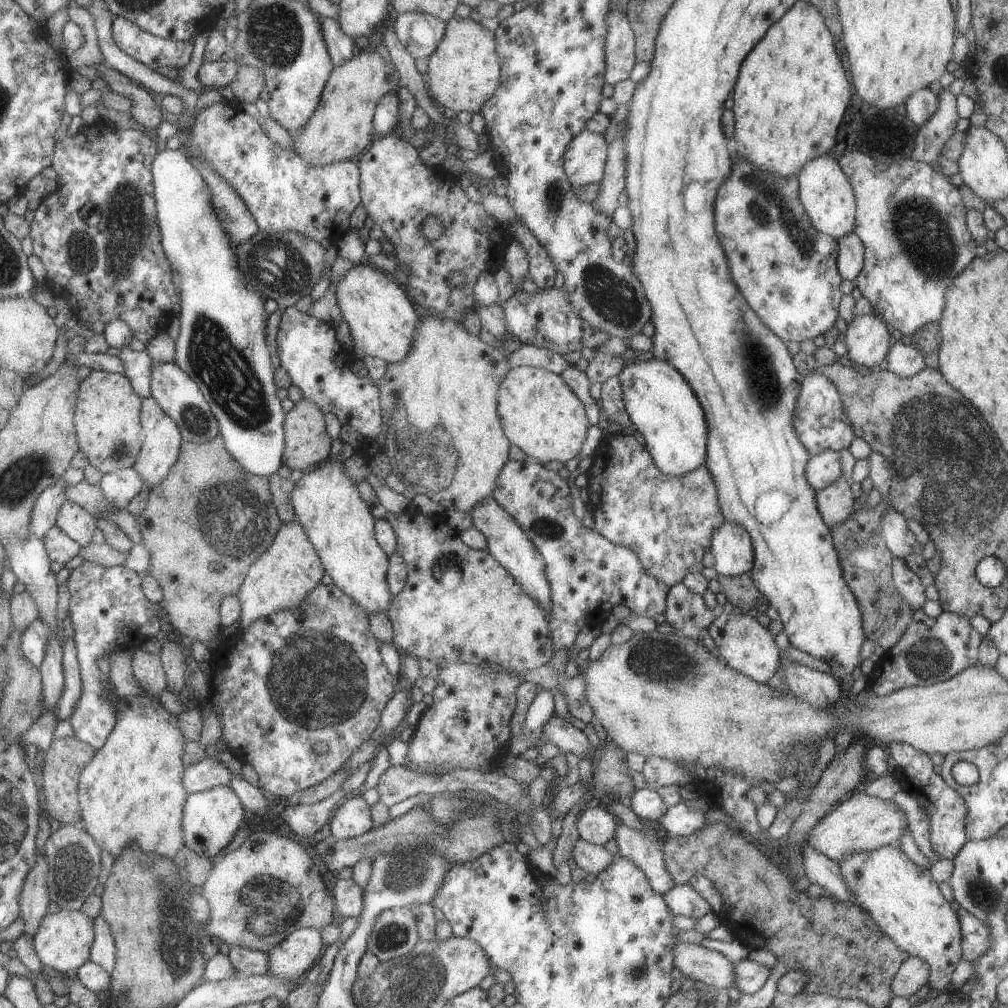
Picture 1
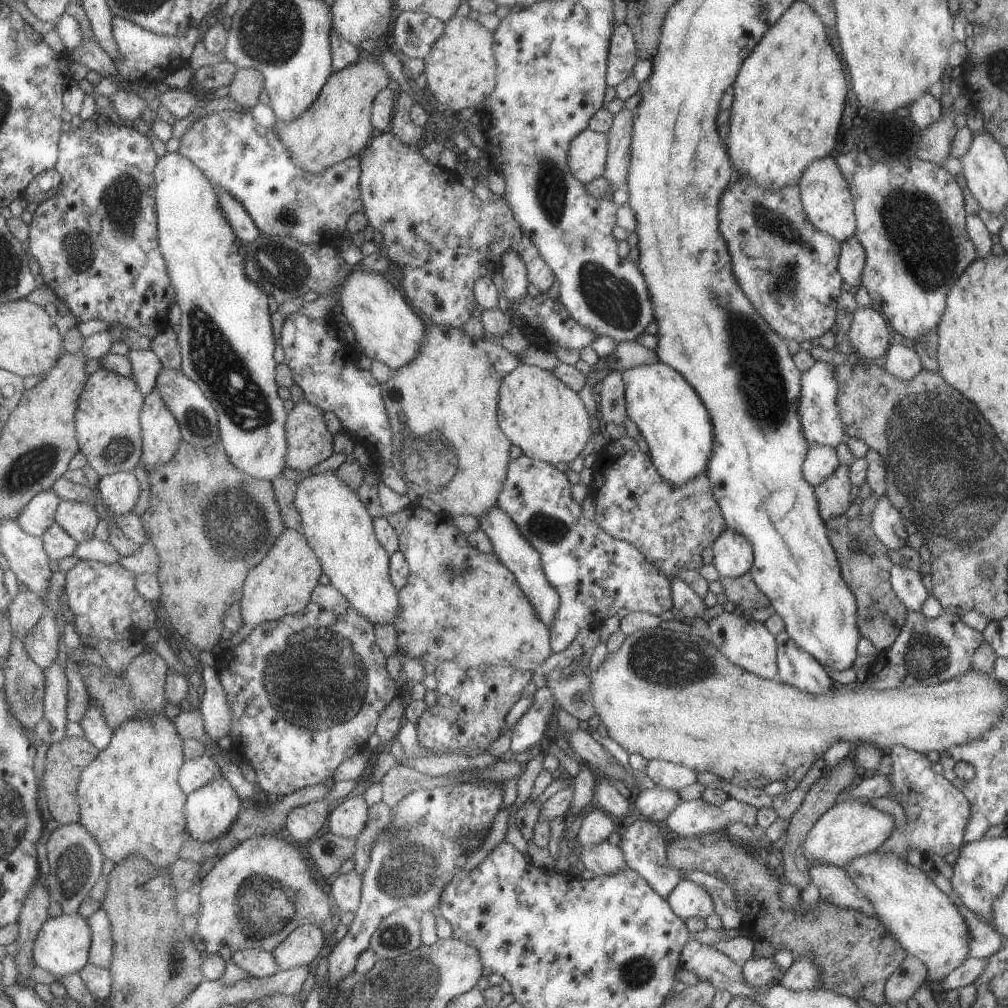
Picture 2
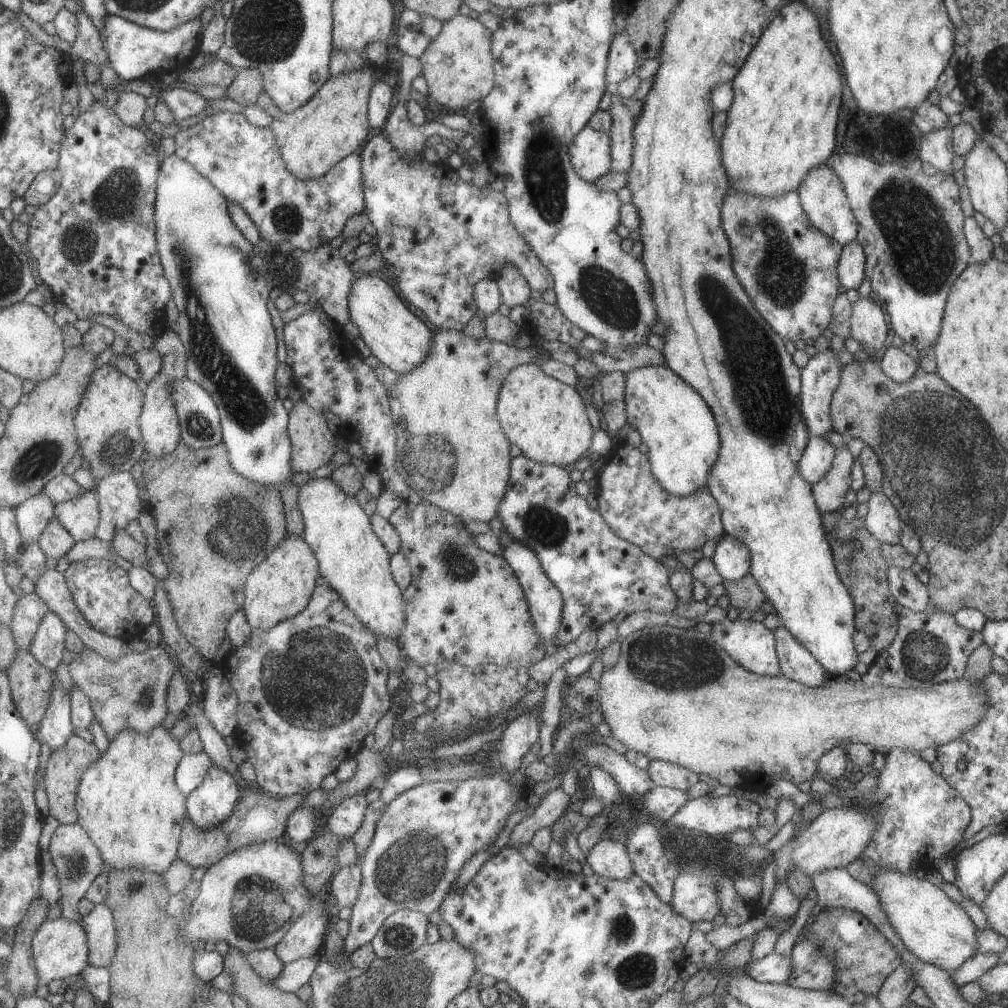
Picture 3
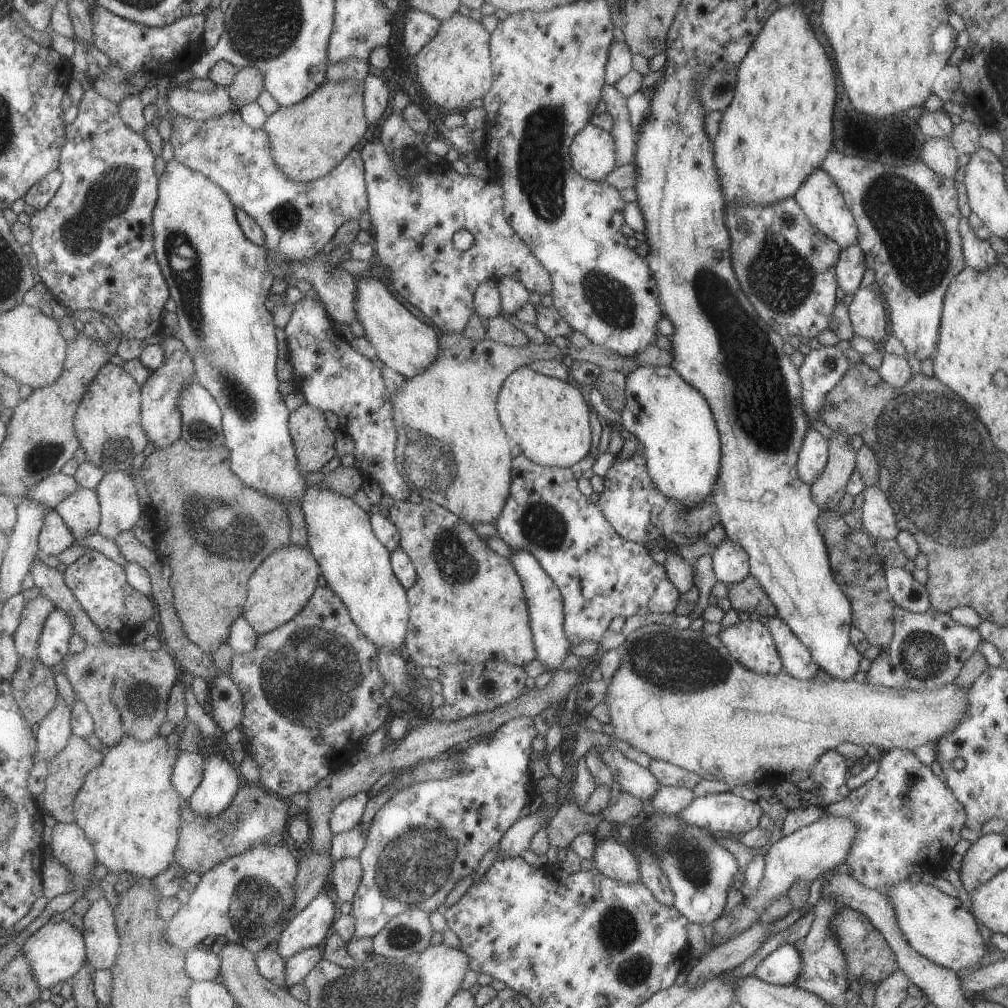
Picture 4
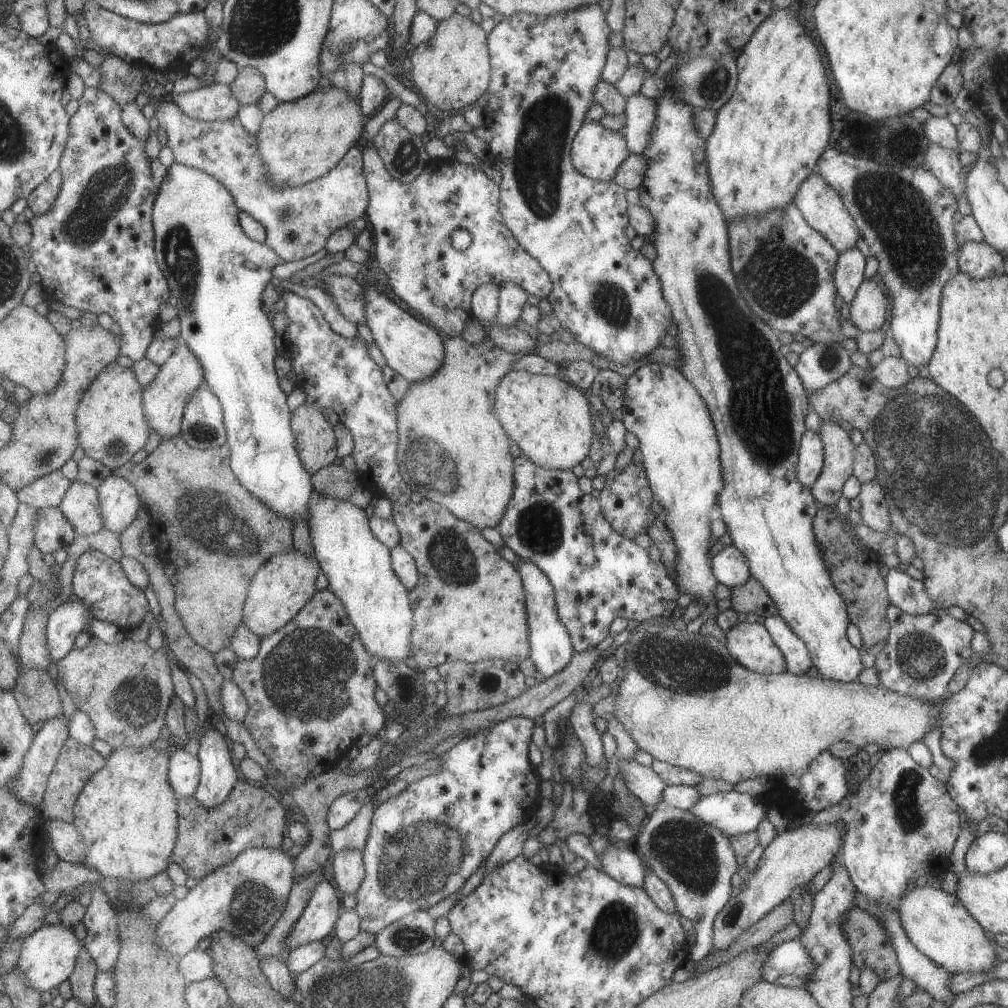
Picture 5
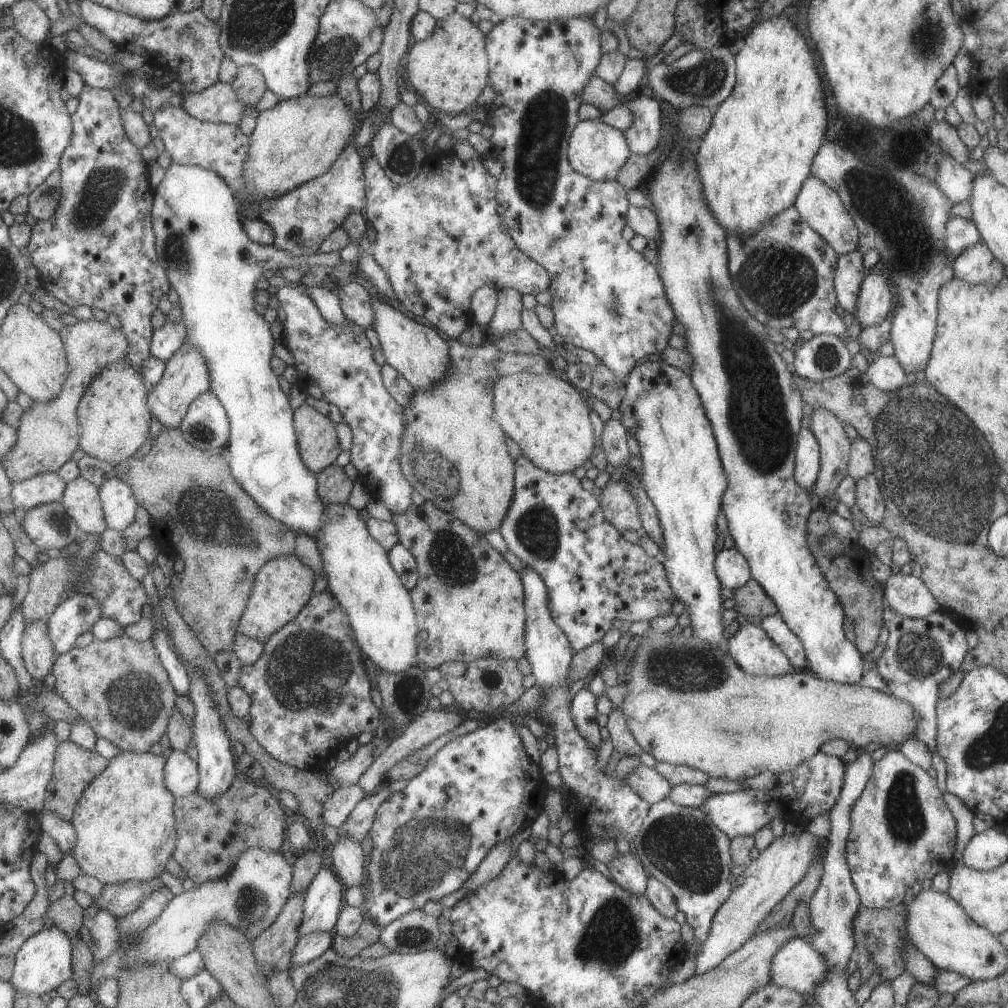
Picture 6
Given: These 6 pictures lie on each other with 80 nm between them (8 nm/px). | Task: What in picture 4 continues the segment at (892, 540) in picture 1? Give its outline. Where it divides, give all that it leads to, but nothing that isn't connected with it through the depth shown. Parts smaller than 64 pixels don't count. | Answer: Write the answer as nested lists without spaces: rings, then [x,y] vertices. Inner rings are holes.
[[[877,484],[864,487],[862,492],[862,528],[875,540],[893,539],[900,530],[886,493]]]

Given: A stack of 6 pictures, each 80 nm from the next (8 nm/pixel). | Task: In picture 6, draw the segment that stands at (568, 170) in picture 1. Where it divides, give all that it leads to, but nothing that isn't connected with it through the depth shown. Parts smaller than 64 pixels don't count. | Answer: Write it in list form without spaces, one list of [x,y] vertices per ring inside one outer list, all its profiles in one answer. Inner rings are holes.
[[[599,119],[579,121],[568,140],[568,161],[579,174],[594,181],[613,181],[620,166],[630,155],[625,137],[620,130],[607,126]]]

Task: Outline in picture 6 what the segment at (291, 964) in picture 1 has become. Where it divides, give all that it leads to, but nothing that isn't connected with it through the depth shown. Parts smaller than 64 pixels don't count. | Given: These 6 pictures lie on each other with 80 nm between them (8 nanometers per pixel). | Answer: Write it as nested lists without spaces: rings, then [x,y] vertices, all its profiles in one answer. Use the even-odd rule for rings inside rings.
[[[324,866],[306,888],[302,922],[298,926],[298,938],[309,933],[329,933],[337,924],[341,908],[341,882]]]

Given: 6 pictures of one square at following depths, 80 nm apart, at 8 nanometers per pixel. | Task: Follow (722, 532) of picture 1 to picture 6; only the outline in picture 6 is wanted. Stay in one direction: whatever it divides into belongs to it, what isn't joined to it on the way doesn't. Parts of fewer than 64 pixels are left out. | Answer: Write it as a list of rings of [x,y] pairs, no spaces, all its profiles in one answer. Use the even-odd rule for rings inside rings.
[[[721,549],[714,558],[714,571],[722,588],[734,591],[751,579],[749,565],[737,549]]]

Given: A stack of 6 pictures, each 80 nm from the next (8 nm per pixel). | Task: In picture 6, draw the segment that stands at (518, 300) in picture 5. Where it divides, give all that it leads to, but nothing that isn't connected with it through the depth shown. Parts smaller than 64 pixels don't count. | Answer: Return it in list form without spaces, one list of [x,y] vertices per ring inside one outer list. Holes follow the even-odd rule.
[[[514,288],[496,291],[496,307],[487,326],[486,335],[504,335],[522,328],[521,293]]]

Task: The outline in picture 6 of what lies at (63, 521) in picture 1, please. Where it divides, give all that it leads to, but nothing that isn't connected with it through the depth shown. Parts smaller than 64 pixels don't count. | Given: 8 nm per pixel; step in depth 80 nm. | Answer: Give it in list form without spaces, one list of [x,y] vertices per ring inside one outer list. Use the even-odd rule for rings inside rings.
[[[82,476],[68,482],[62,503],[85,534],[102,535],[108,529],[100,488]]]

